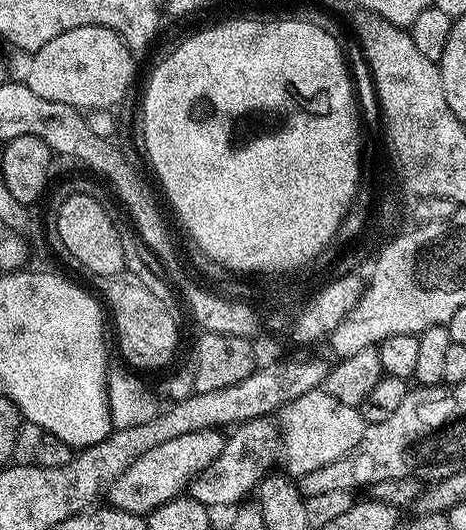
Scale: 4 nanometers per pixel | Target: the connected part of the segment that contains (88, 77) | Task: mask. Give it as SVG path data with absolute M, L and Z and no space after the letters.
M86 26L73 28L69 32L61 32L61 36L53 36L49 44L30 55L31 63L27 66L25 81L29 89L37 92L44 100L57 100L57 104L69 104L73 109L86 112L89 110L110 110L118 107L118 102L127 94L131 81L135 78L135 62L133 52L109 28Z

